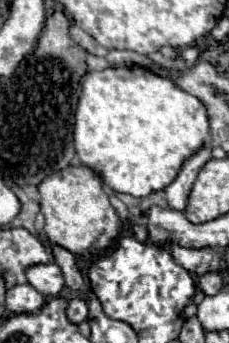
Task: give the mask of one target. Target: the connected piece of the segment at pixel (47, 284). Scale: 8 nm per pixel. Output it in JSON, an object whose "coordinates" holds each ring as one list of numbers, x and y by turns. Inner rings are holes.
{"coordinates":[[38,264,38,266,30,266,26,270,28,282,42,294,46,296,58,296,64,288,64,278,62,278,62,270,58,268,58,264]]}

